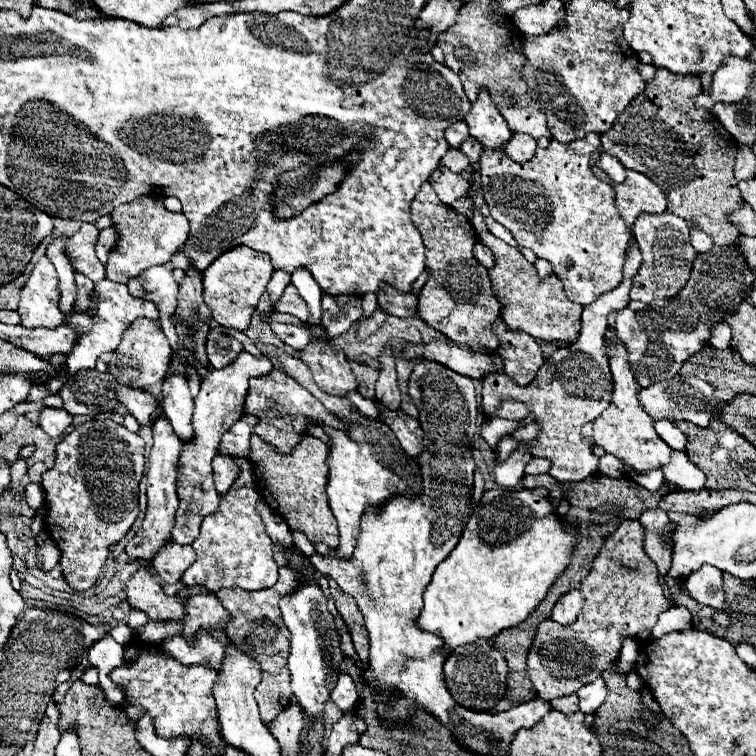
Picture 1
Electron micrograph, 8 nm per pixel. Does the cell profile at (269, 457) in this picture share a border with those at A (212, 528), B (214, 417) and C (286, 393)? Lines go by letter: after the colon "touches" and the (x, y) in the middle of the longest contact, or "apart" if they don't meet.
A: touches (257, 491)
B: apart
C: touches (274, 446)

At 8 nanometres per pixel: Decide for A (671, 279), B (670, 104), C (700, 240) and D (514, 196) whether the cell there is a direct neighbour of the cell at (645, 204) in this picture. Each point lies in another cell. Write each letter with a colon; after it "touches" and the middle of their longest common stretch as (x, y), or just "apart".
A: touches (650, 213)
B: touches (652, 181)
C: apart
D: touches (618, 210)

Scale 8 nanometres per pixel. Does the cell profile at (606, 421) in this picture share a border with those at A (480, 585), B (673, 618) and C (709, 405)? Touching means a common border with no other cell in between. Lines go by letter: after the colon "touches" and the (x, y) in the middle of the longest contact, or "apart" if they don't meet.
A: apart
B: apart
C: touches (642, 406)

